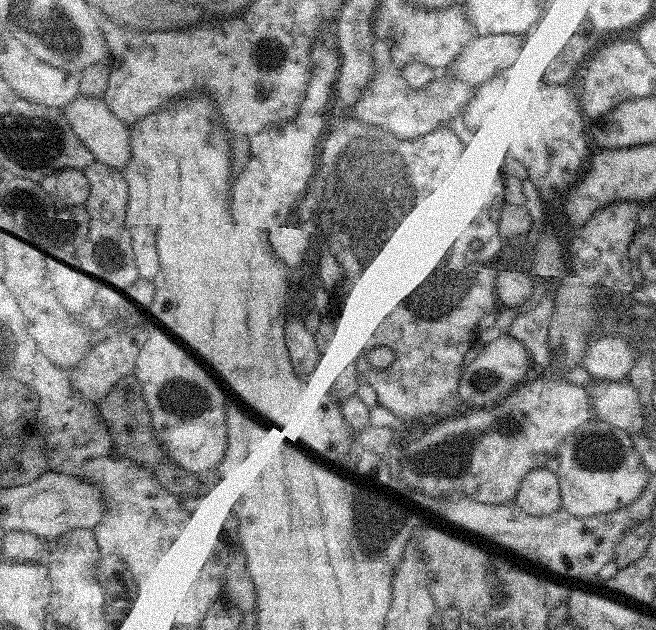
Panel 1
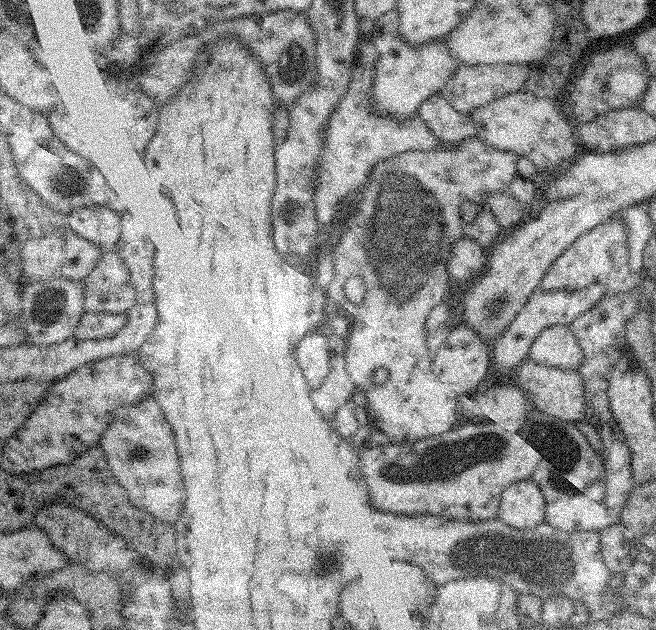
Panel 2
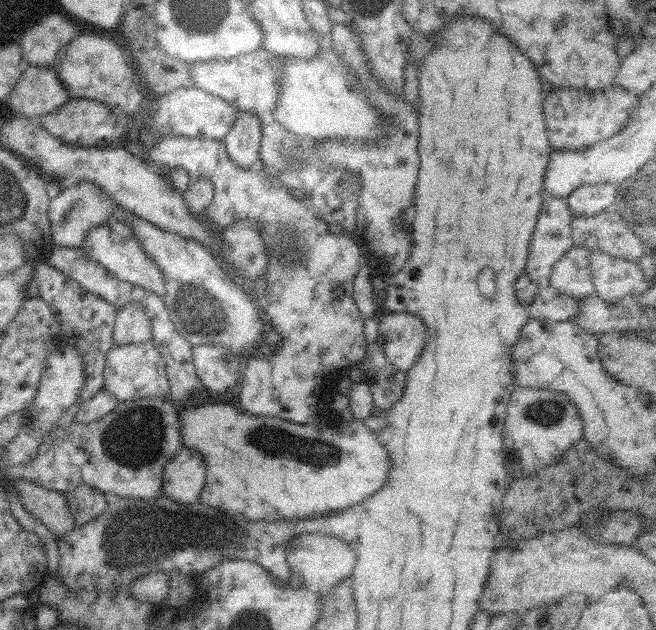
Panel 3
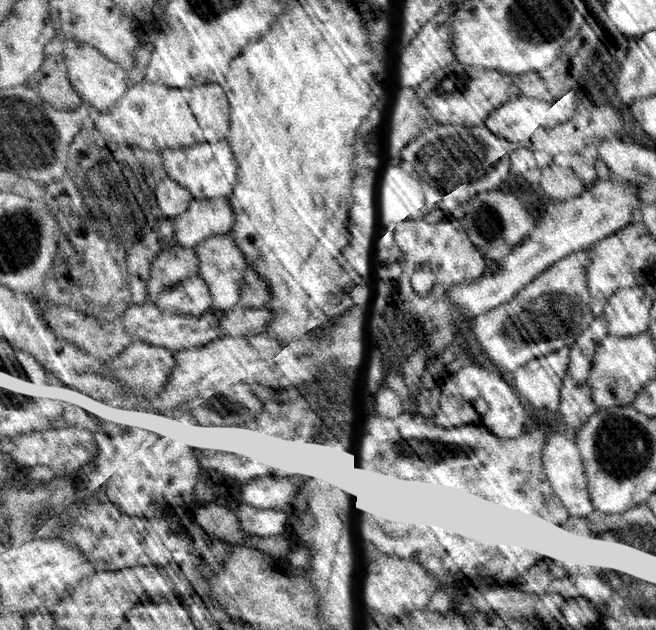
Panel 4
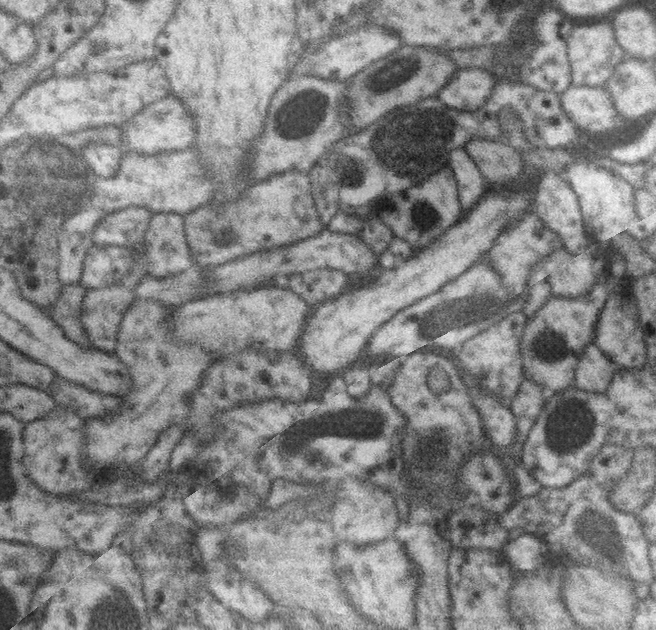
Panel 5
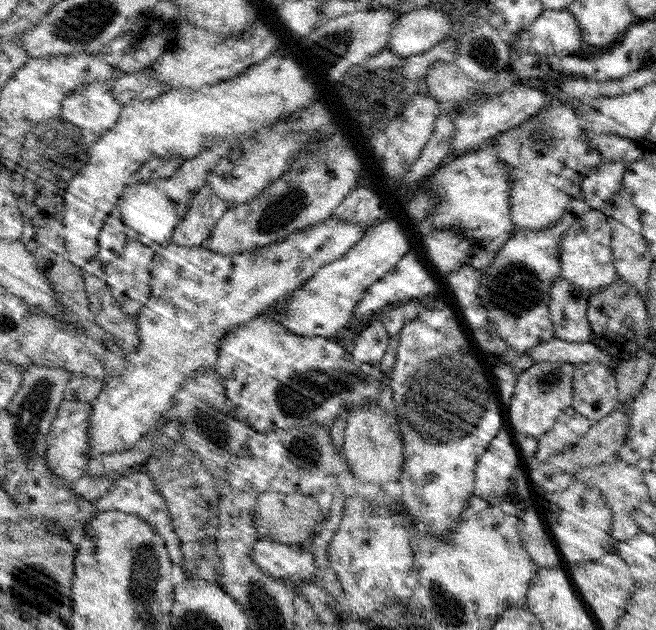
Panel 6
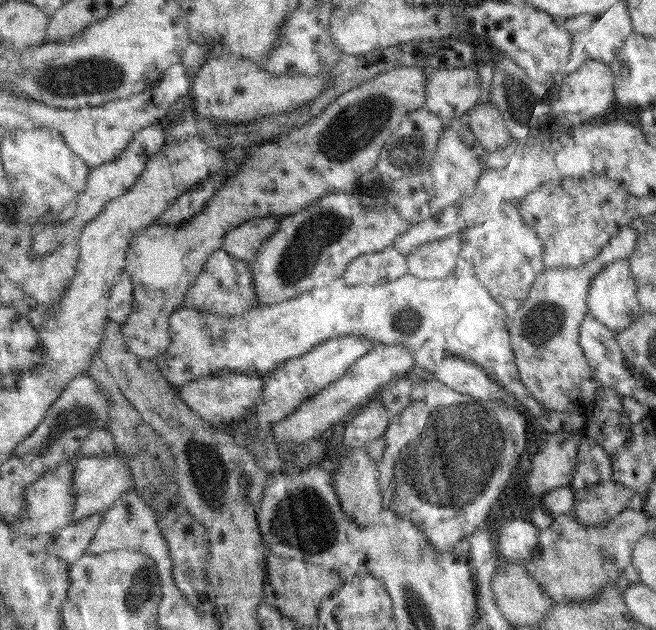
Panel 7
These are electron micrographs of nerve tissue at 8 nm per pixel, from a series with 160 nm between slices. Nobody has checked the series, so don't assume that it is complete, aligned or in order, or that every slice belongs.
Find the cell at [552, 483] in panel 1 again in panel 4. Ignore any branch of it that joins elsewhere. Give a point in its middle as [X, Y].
[564, 462]

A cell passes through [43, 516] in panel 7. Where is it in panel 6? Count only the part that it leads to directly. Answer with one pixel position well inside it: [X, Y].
[69, 452]

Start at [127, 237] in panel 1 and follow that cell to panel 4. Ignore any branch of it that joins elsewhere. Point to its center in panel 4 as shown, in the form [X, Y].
[194, 297]

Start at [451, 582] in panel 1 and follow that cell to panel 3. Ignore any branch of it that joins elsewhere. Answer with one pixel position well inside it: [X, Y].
[322, 561]

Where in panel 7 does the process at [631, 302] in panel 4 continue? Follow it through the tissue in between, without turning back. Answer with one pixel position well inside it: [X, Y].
[577, 218]

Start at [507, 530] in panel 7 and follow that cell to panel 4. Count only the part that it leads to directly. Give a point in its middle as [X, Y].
[579, 613]

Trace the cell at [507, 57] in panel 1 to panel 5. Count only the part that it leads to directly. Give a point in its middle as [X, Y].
[412, 74]

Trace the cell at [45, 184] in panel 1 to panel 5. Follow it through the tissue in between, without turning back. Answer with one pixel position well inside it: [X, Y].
[105, 160]

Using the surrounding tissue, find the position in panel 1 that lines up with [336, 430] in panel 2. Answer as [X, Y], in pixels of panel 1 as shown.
[345, 416]

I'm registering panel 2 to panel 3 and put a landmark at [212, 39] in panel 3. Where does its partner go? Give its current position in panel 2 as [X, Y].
[479, 48]

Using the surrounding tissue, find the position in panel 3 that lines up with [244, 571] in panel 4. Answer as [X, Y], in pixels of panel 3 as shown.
[527, 551]

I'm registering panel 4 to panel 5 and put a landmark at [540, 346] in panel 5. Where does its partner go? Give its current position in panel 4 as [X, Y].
[591, 373]

